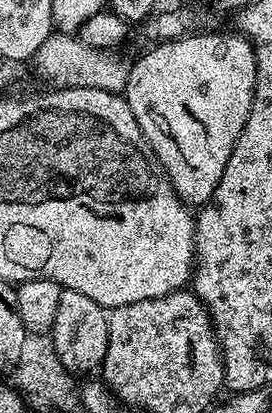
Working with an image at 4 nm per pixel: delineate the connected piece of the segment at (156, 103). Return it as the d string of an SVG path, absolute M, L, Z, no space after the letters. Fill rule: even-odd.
M197 31L187 37L179 37L173 41L162 41L153 44L136 62L132 61L128 70L128 81L123 90L123 96L128 102L130 111L134 111L134 119L138 119L138 127L142 135L150 143L154 155L162 163L170 183L174 187L176 196L189 207L203 207L211 201L214 191L218 187L218 179L222 179L222 171L226 171L226 162L234 151L234 143L238 143L238 135L242 135L242 127L246 127L246 119L250 115L250 107L254 99L254 83L256 82L256 52L252 50L252 43L239 32L232 33L204 33Z

